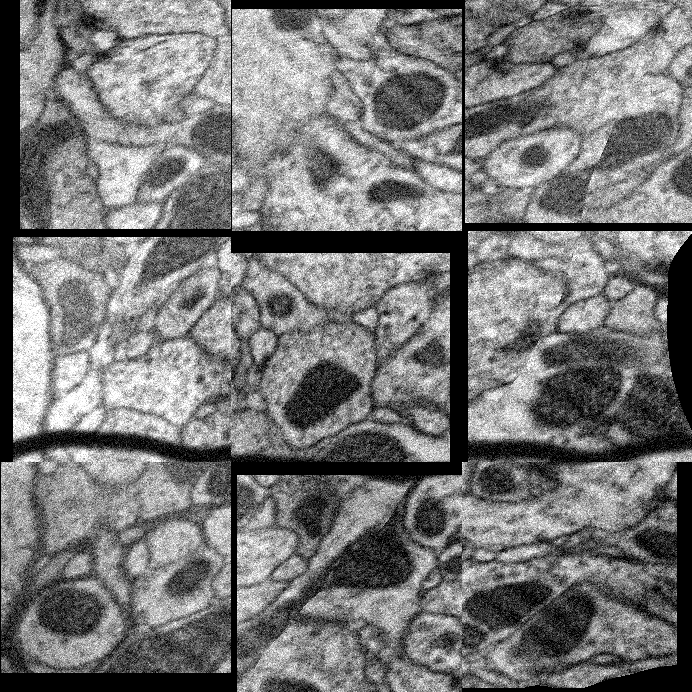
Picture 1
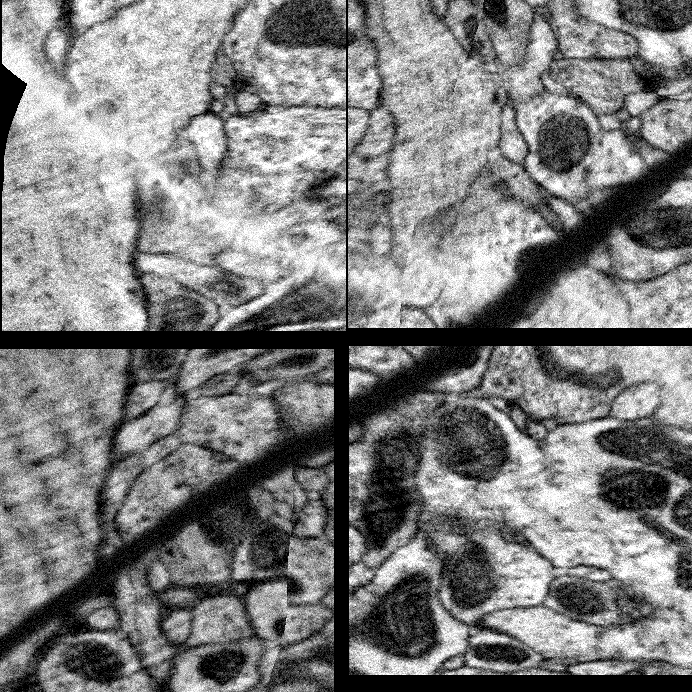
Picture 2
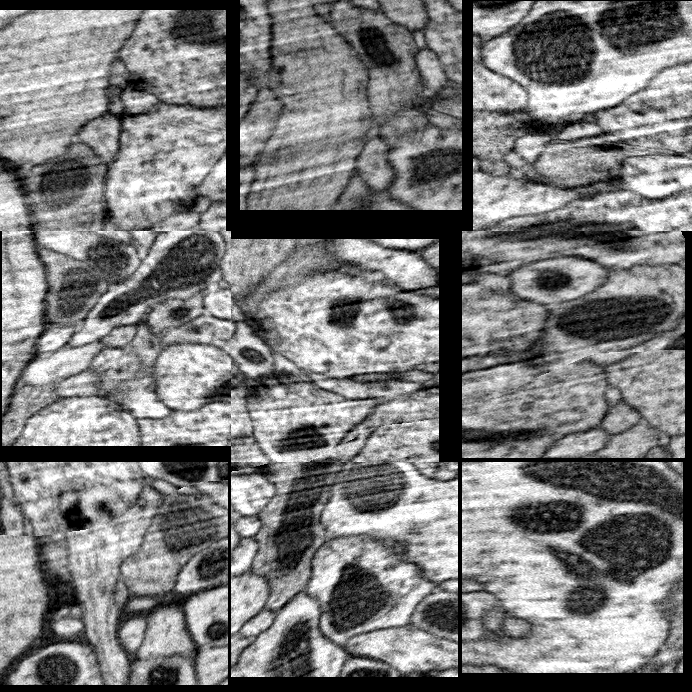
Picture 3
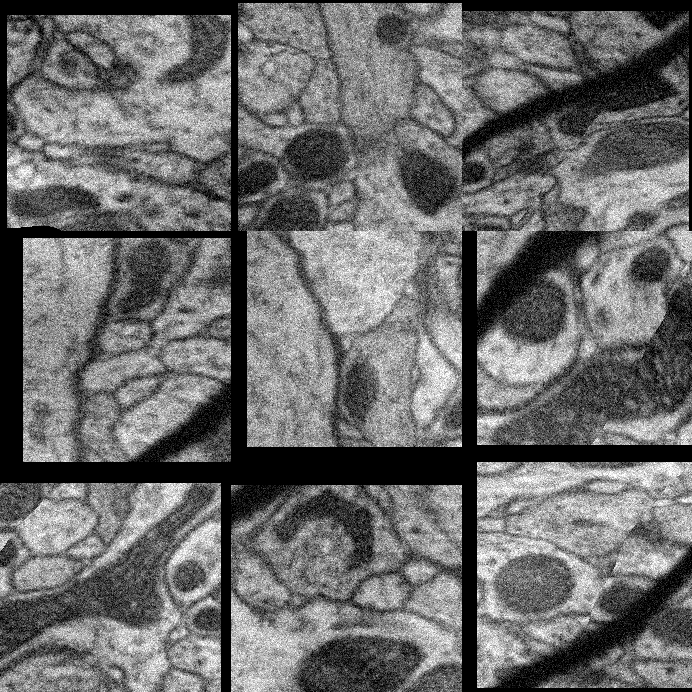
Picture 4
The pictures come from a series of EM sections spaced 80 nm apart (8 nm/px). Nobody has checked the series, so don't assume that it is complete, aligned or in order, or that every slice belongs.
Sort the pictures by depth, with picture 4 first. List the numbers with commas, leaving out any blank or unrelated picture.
4, 1, 2, 3

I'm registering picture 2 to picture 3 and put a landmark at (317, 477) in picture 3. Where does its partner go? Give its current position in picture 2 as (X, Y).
(414, 426)

